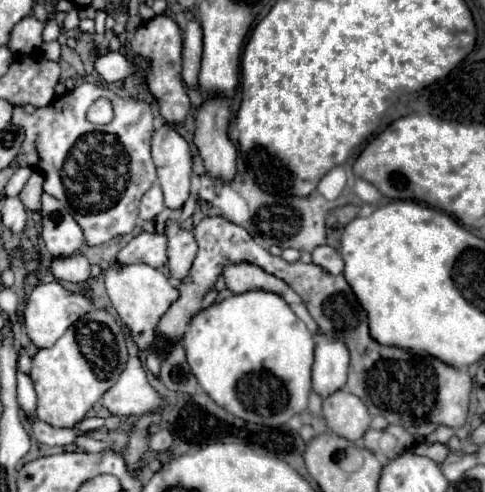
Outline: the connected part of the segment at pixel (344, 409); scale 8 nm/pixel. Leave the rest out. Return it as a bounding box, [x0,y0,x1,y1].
[323,390,371,442]

